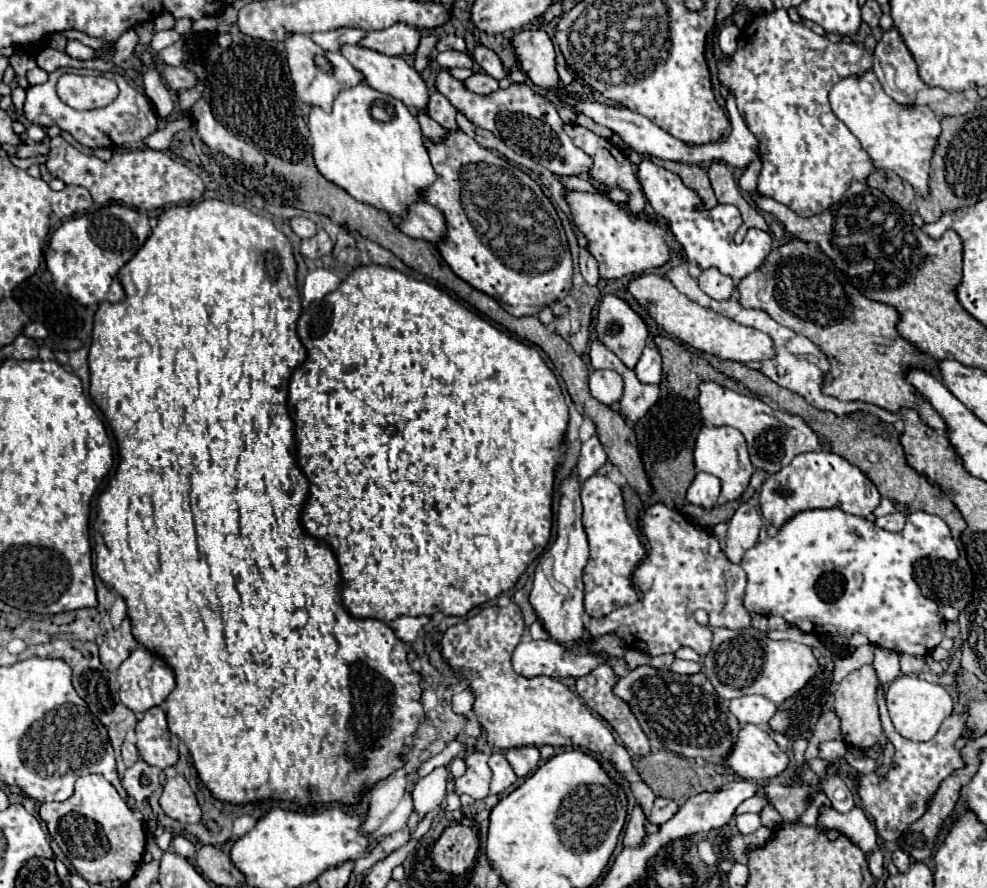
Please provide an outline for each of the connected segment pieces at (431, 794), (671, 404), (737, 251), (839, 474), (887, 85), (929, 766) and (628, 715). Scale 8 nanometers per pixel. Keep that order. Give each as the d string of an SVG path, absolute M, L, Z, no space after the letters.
M437 767L427 777L417 781L417 785L413 789L413 805L419 813L419 817L423 817L429 809L433 809L435 805L445 801L447 777L449 777L449 771L445 767Z
M655 335L653 341L663 357L665 375L663 375L663 383L659 385L661 397L659 397L657 405L651 407L647 411L647 415L635 423L633 429L637 435L643 467L647 471L647 477L649 477L649 483L653 489L649 495L649 503L665 503L669 509L683 509L685 493L695 477L693 445L695 445L697 433L703 425L699 405L697 405L697 395L699 395L697 385L703 379L707 379L707 381L715 381L723 387L735 389L743 395L752 395L752 393L742 383L737 383L737 381L729 379L727 375L715 371L707 359L703 359L699 353L691 351L683 343L675 343L667 335Z
M641 161L637 175L643 187L643 193L647 201L651 203L651 207L655 209L655 213L663 215L669 221L671 233L681 243L687 255L689 273L693 277L699 277L701 271L709 267L717 267L723 275L729 275L735 281L741 281L745 275L753 273L763 263L763 259L769 255L773 237L759 229L749 229L747 239L743 239L743 245L735 245L733 235L741 227L741 213L735 205L717 205L711 211L699 211L697 207L701 203L701 197L695 191L687 189L683 181L679 179L679 175L663 167L657 167L651 161Z
M813 451L797 455L787 467L767 477L761 491L761 513L775 527L781 527L799 511L807 509L831 509L839 507L845 513L859 515L865 519L873 517L873 509L879 505L877 487L843 457L829 451Z
M885 31L873 55L873 71L881 81L885 93L901 105L915 105L917 93L921 89L927 89L927 85L921 81L917 63L907 45L903 43L899 31Z
M877 647L875 649L875 661L873 667L879 675L881 687L879 687L879 709L881 709L881 723L883 723L883 731L887 735L887 739L893 743L895 747L895 755L887 767L885 779L879 777L881 773L881 761L867 755L865 751L861 751L859 747L849 745L847 753L845 753L845 763L851 767L853 775L855 775L855 783L857 783L857 797L861 801L861 809L867 813L867 817L875 823L877 827L877 835L883 841L895 841L913 821L917 821L921 815L925 815L925 811L929 809L929 803L933 801L939 785L943 779L947 779L953 771L963 769L965 761L961 757L961 753L955 749L957 739L961 739L961 735L965 735L967 731L967 723L965 723L965 711L963 713L953 713L949 715L941 729L937 731L937 735L931 741L925 743L913 743L905 737L901 737L895 729L893 723L889 719L887 707L885 707L885 687L883 685L891 685L895 677L901 675L899 669L899 655L895 651Z
M599 665L593 673L585 675L585 677L579 677L577 679L577 695L585 701L585 705L599 713L619 735L619 739L623 741L623 745L633 753L633 755L647 755L649 753L649 739L647 735L641 731L639 723L637 723L637 717L633 715L631 707L617 695L613 695L613 687L617 685L617 675L615 671L609 667L609 665Z

